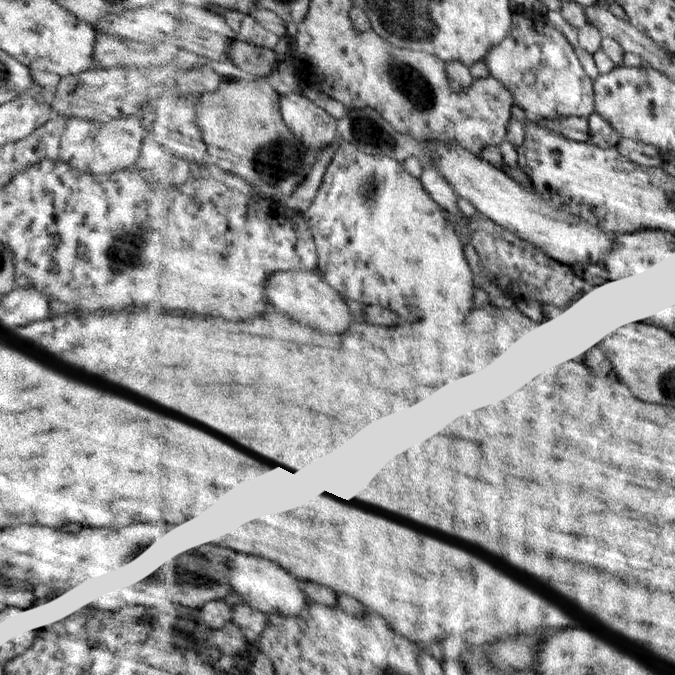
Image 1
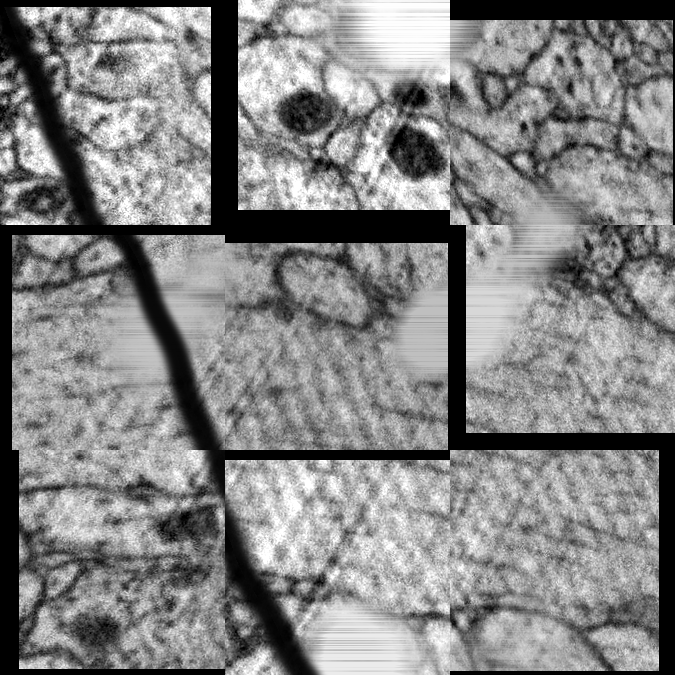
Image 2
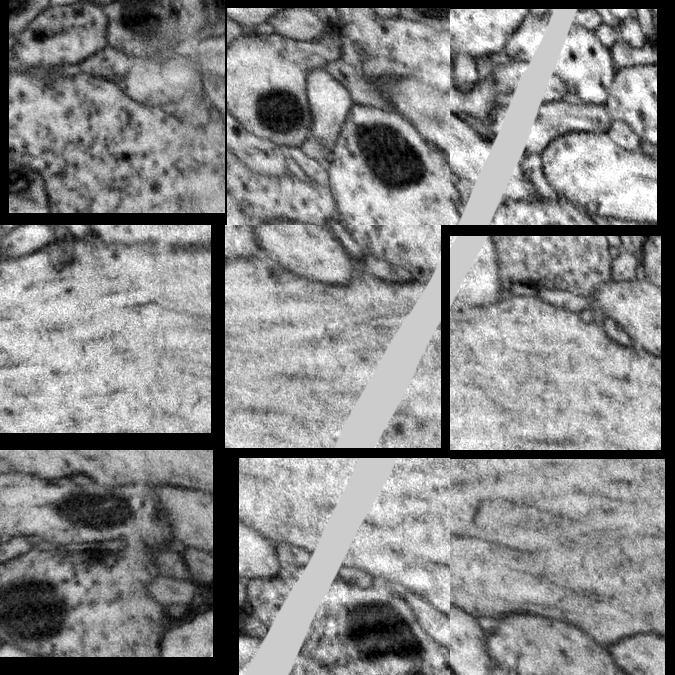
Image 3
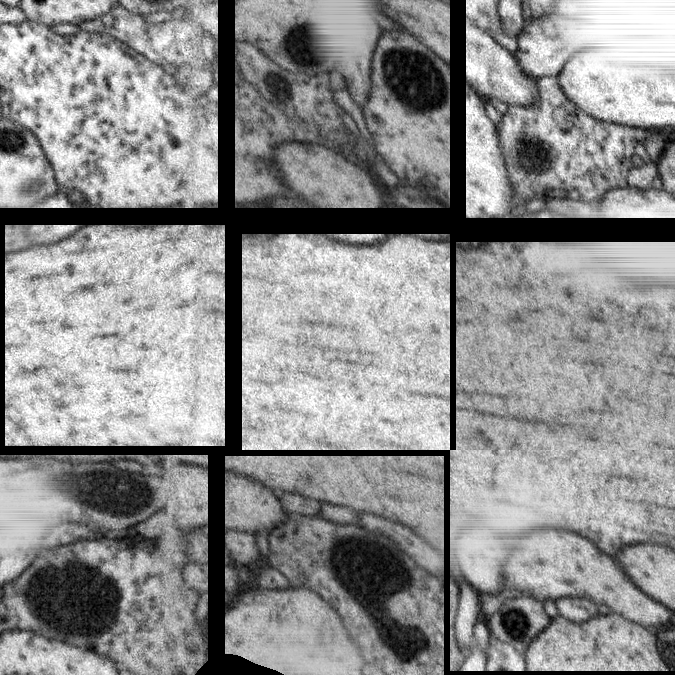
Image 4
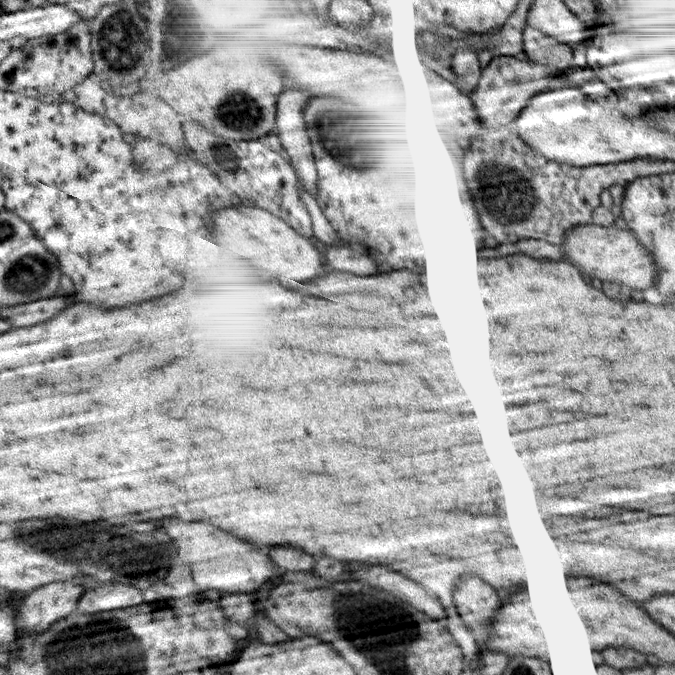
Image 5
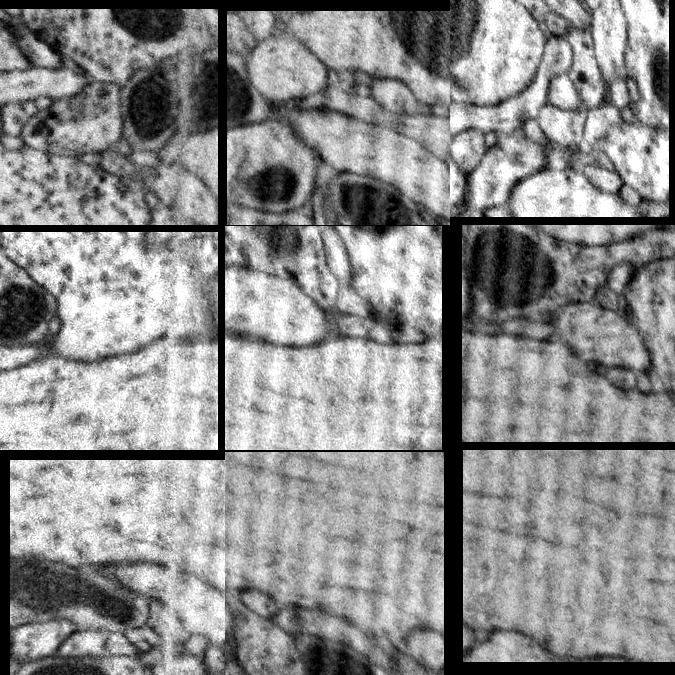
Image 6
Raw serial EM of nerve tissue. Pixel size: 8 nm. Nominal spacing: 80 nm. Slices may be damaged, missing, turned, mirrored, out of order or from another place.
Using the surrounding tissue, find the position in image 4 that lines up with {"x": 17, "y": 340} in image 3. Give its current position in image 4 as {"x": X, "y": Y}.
{"x": 54, "y": 315}

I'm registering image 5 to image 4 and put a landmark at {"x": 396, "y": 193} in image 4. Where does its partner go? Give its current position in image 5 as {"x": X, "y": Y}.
{"x": 340, "y": 256}

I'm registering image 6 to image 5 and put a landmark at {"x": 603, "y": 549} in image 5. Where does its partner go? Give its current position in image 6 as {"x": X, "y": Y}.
{"x": 557, "y": 609}

